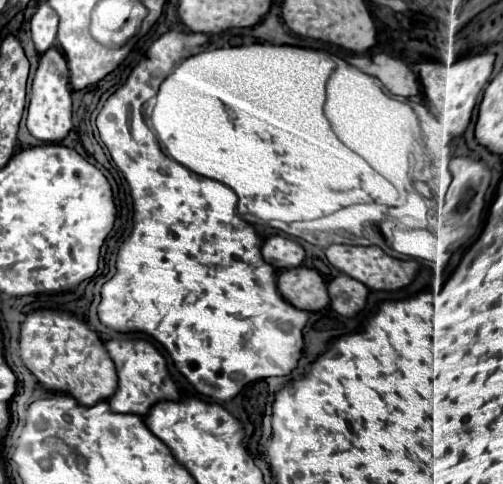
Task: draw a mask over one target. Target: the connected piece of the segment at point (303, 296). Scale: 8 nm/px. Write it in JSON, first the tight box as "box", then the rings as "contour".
{"box":[278,266,330,310],"contour":[[[306,266],[294,270],[282,270],[278,276],[278,290],[292,306],[300,310],[322,310],[330,298],[326,292],[326,282],[322,276]]]}

